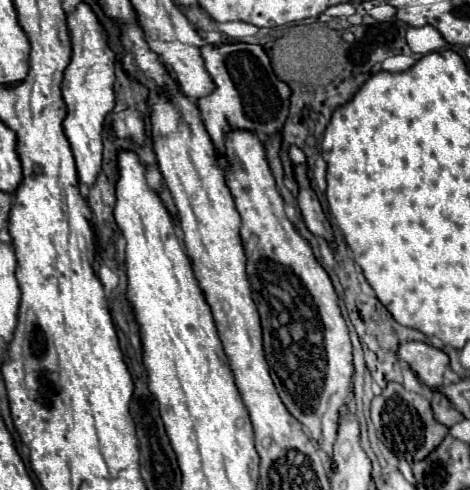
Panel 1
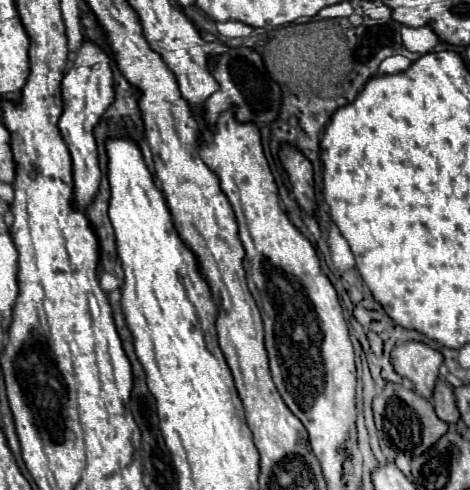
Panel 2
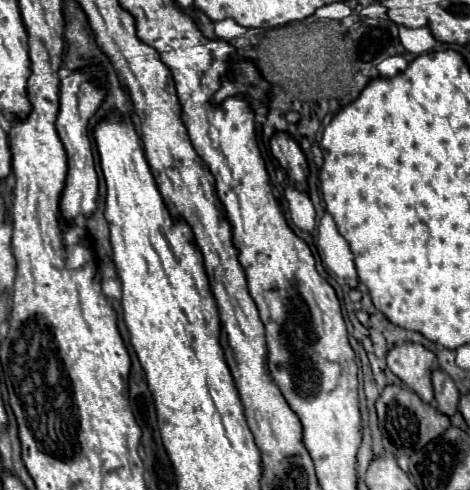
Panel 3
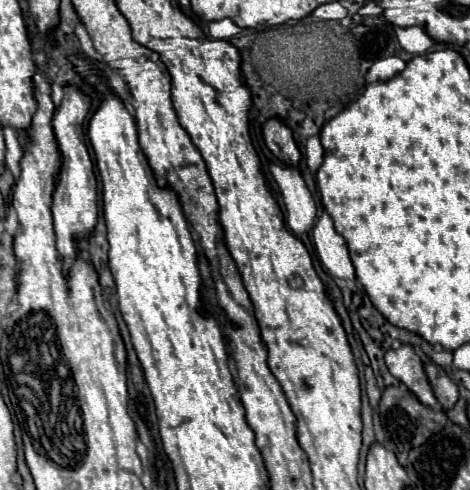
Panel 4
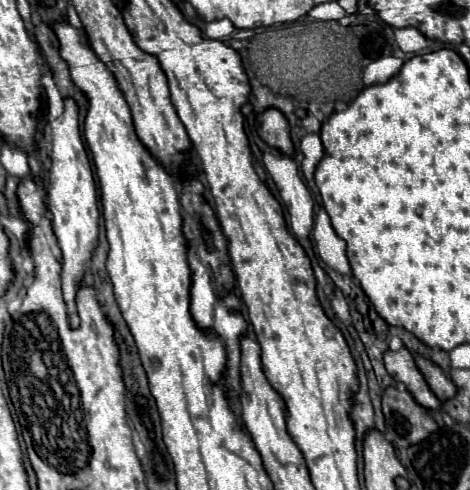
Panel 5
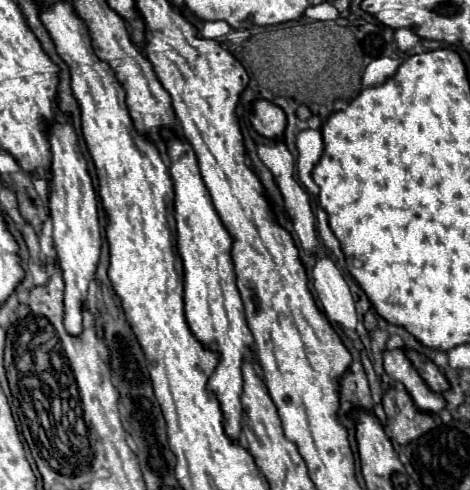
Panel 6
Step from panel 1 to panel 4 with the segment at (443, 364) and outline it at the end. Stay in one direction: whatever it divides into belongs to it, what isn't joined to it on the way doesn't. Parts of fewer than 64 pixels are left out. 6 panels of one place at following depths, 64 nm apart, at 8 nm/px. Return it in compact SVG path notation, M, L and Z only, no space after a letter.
M402 344L398 350L386 352L386 366L394 378L404 382L410 392L416 394L416 398L426 406L436 406L434 392L428 384L428 378L422 368L422 360L414 354L414 348L408 344Z

